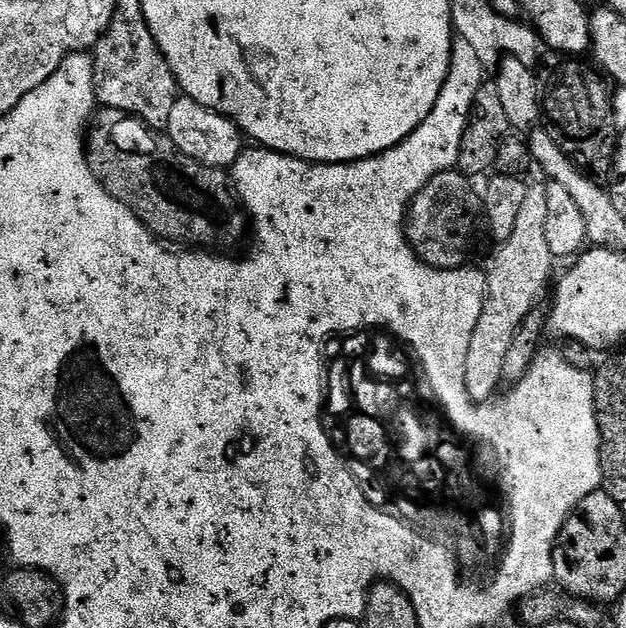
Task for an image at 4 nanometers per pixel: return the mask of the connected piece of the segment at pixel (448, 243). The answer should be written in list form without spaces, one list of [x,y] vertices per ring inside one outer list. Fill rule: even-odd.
[[[458,170],[442,172],[416,194],[407,210],[407,240],[421,262],[430,268],[451,270],[468,263],[471,235],[475,232],[475,215],[481,212],[481,200],[471,189],[472,181]]]

